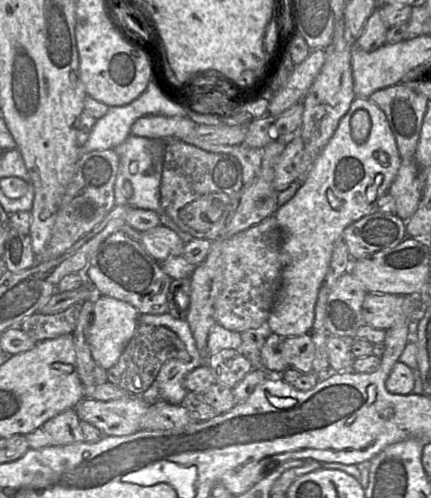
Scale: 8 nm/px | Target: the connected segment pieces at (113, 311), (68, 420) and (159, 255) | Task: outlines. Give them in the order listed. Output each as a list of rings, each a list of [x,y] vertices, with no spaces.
[[[97,296],[94,315],[88,332],[88,344],[94,360],[104,369],[111,369],[119,360],[139,325],[140,312],[131,304],[109,296]]]
[[[67,409],[49,419],[42,429],[51,440],[51,446],[64,446],[84,442],[80,419],[74,409]]]
[[[162,224],[142,232],[140,243],[157,262],[184,253],[183,239],[175,231]]]

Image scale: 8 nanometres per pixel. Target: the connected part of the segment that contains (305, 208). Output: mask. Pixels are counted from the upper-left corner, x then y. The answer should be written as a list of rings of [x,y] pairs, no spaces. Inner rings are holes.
[[[369,97],[355,98],[347,113],[340,119],[334,134],[317,157],[295,195],[275,211],[275,217],[282,232],[280,248],[282,271],[280,287],[267,319],[273,333],[283,337],[310,333],[314,324],[319,290],[327,275],[337,241],[342,238],[345,229],[353,222],[377,212],[377,201],[388,193],[401,165],[401,160],[394,134],[385,113]],[[360,109],[365,110],[371,120],[369,136],[363,143],[354,141],[350,126],[353,114]],[[378,174],[383,176],[381,182],[376,180]]]

